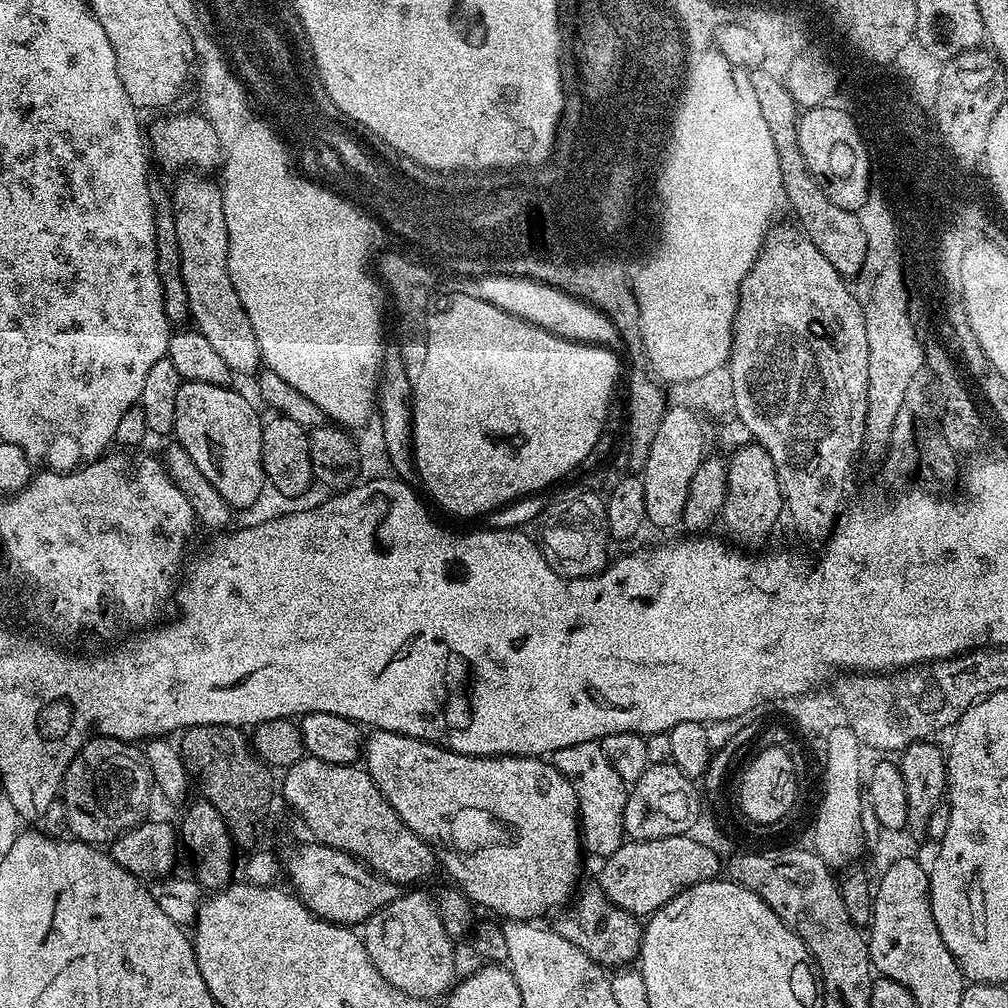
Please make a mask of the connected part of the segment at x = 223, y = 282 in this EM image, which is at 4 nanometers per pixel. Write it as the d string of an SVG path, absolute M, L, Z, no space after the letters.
M184 174L171 189L172 213L174 214L174 230L178 234L178 250L182 258L182 282L186 286L188 299L188 315L196 331L205 336L207 342L214 346L232 373L256 374L261 371L260 347L258 334L254 334L254 326L250 326L250 318L246 318L246 310L238 298L238 290L234 290L234 282L228 273L228 231L226 230L226 210L220 193L221 185L207 180L204 174Z

